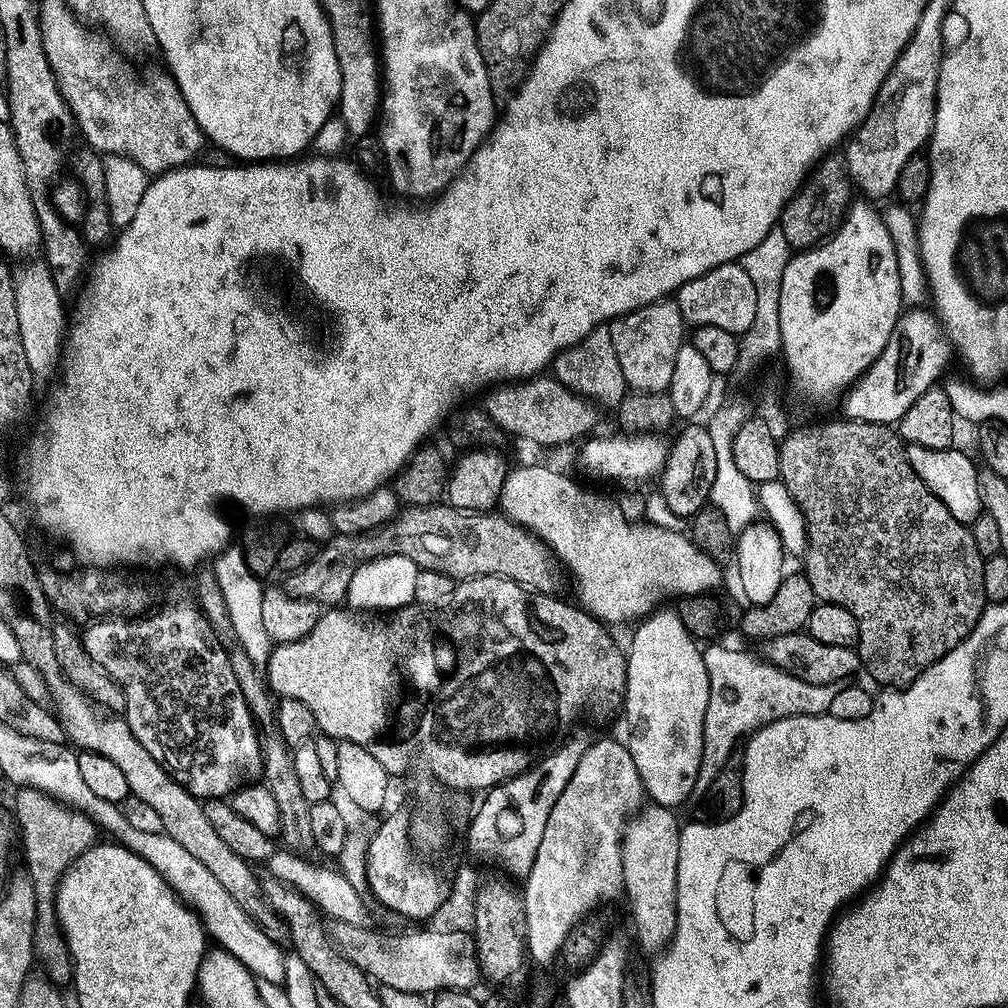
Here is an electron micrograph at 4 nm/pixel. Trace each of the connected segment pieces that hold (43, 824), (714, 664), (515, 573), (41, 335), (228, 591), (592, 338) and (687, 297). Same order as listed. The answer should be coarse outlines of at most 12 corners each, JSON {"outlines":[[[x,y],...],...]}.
{"outlines":[[[21,787],[15,820],[33,880],[33,950],[57,986],[74,980],[56,916],[66,870],[97,843],[87,814]],[[703,649],[709,672],[699,777],[753,732],[827,713],[834,684],[759,655]],[[408,506],[376,531],[333,535],[287,573],[294,598],[345,603],[379,556],[457,582],[536,590],[554,553],[495,511]],[[36,258],[15,269],[18,330],[33,373],[62,356],[62,293]],[[241,547],[213,561],[241,650],[256,671],[272,657],[262,623],[263,581]],[[607,326],[557,353],[571,392],[616,410],[629,391]],[[740,262],[686,282],[685,325],[750,330],[754,283]]]}

